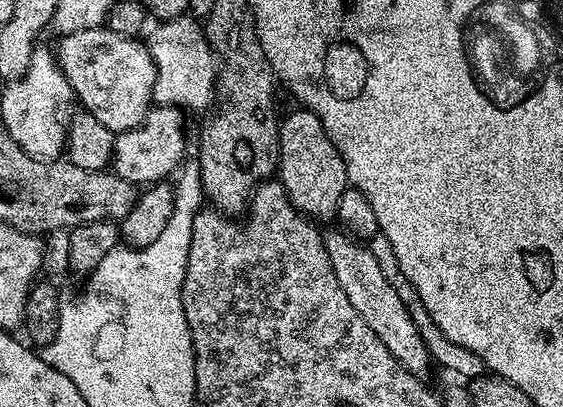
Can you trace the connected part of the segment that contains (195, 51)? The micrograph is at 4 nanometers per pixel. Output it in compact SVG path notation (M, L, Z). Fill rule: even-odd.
M193 16L169 18L158 21L156 25L153 35L147 38L147 45L157 69L153 89L154 103L184 108L186 111L208 111L215 102L219 70L215 65L213 50L205 38L204 25Z

